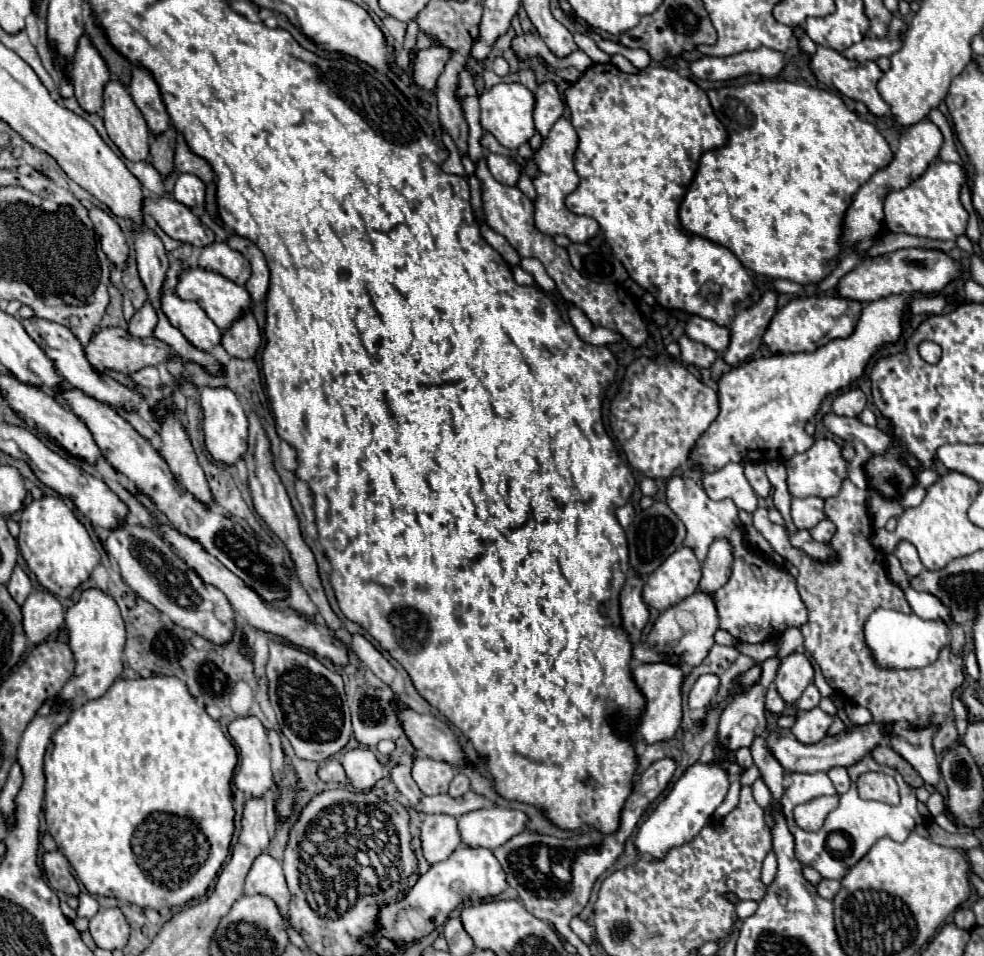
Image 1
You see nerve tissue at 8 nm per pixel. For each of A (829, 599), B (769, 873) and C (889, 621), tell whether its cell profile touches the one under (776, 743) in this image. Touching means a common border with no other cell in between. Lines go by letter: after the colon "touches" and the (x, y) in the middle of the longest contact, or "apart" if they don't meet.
A: touches (880, 727)
B: apart
C: apart

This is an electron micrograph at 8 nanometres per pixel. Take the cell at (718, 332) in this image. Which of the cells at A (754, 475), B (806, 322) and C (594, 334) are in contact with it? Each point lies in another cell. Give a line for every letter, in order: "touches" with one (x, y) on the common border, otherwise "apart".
A: apart
B: apart
C: apart

